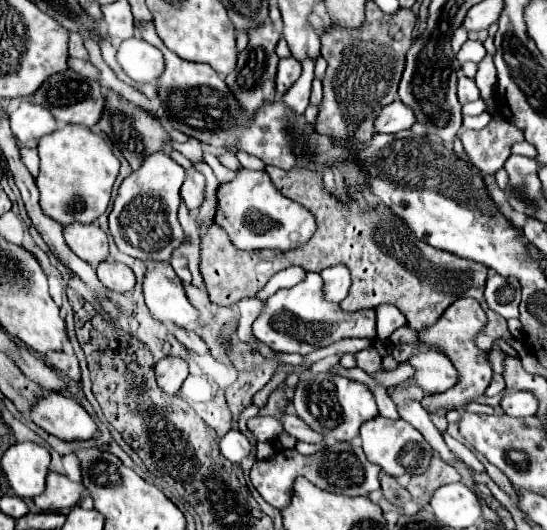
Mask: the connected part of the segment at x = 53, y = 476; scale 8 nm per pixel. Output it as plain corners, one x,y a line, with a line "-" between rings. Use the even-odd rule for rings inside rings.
48,473
44,493
34,497
32,501
40,511
66,511
78,505
82,493
84,493
82,483
74,483
58,473

